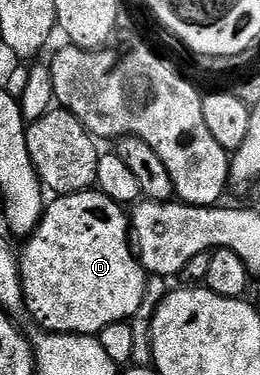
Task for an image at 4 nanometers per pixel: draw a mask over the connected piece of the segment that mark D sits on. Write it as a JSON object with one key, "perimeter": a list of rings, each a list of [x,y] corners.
{"perimeter":[[[97,190],[58,196],[45,205],[42,220],[34,233],[20,248],[18,274],[22,278],[22,298],[25,311],[30,311],[39,329],[47,332],[67,332],[77,336],[92,336],[112,322],[129,321],[146,300],[148,273],[142,267],[132,247],[132,228],[123,205]]]}

